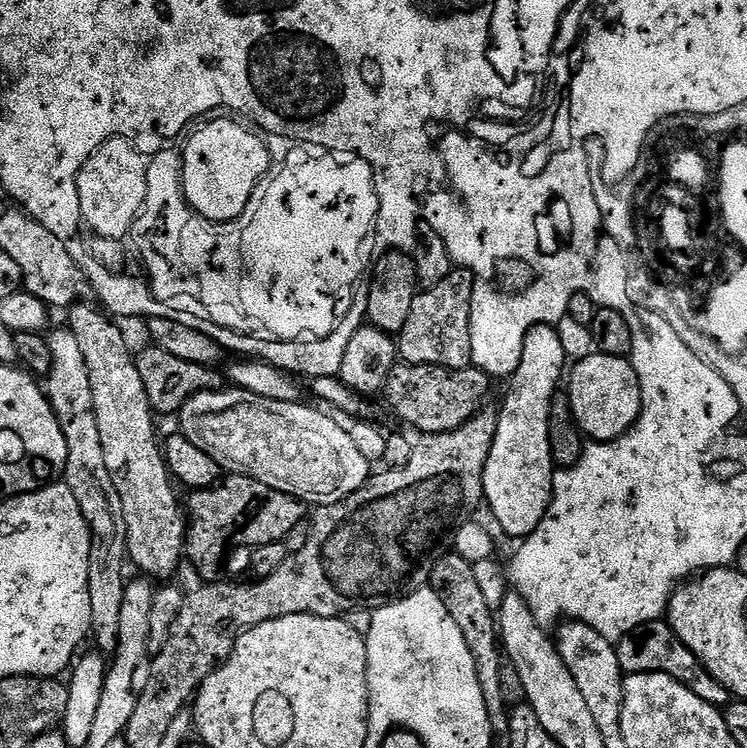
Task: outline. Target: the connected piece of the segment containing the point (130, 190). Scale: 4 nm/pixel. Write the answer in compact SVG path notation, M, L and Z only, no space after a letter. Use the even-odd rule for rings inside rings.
M113 136L96 149L78 176L79 208L83 223L107 240L125 239L144 207L148 163L136 145L123 136Z

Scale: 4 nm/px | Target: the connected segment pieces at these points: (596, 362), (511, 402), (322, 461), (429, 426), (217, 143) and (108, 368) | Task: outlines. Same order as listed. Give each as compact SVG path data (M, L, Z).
M597 354L585 360L575 361L571 365L566 388L567 384L566 395L572 407L572 417L576 419L581 433L589 441L616 440L629 432L640 417L642 390L631 359Z
M535 324L524 339L518 370L507 381L508 393L496 417L494 446L484 467L483 503L486 508L488 504L497 526L516 542L538 530L552 501L552 400L565 376L566 357L555 327Z
M225 386L214 392L199 392L191 396L180 407L178 413L178 419L180 419L179 431L186 438L190 438L190 442L194 442L194 446L198 446L198 450L206 450L206 454L210 454L210 458L214 458L214 462L218 462L218 466L225 473L254 478L274 490L282 490L282 494L290 494L294 498L298 498L306 506L323 506L334 502L342 502L342 498L358 491L370 479L370 471L368 472L370 462L366 458L362 458L358 446L354 446L354 438L350 438L350 434L346 430L342 430L342 426L338 426L336 419L331 415L328 417L327 414L329 415L329 413L327 411L321 410L319 407L316 408L307 408L304 402L278 402L274 398L262 398L258 394L250 394L244 388Z
M397 363L392 369L386 397L388 404L396 411L396 416L400 420L405 420L412 428L417 428L417 433L427 434L429 432L449 432L458 430L471 416L476 415L485 407L484 399L488 396L488 384L490 378L482 369L469 366L467 368L443 368L433 364L406 364Z
M228 118L214 120L196 131L182 151L181 187L185 200L207 220L236 220L271 165L272 157L260 137Z
M73 304L67 309L66 324L78 338L78 347L86 357L86 370L90 370L90 390L94 394L106 470L114 478L114 490L118 490L122 514L126 514L128 559L131 567L140 571L137 573L164 582L185 559L186 512L181 501L176 501L177 489L164 461L161 441L156 441L154 413L146 398L146 386L142 386L142 374L138 374L136 356L128 349L128 340L116 325L119 323L107 311L90 305Z

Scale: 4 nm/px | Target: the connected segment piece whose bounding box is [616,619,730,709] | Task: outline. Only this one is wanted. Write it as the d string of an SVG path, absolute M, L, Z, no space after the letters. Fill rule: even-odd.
M663 619L646 622L623 636L616 644L616 653L620 668L629 676L670 674L670 678L682 682L682 686L698 694L702 702L710 702L718 709L723 709L729 703L730 693L726 690L726 686L722 686L722 682L718 682L706 671L700 659L684 645L682 638L678 638L678 634L674 634L674 630Z

